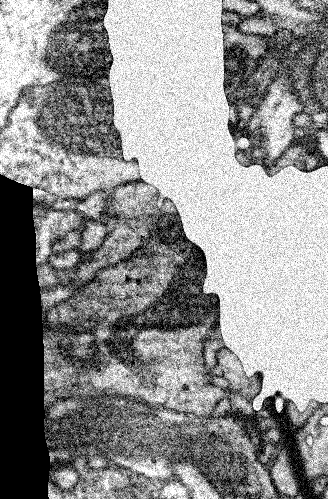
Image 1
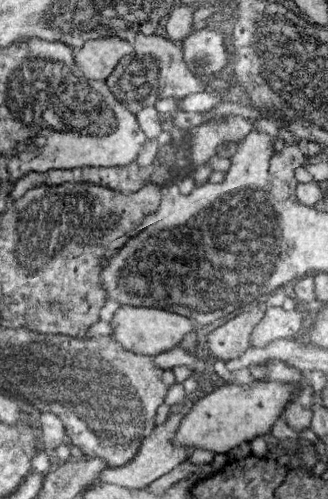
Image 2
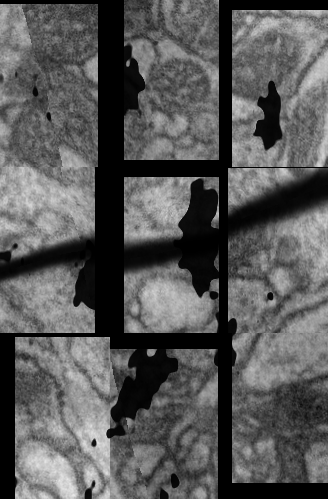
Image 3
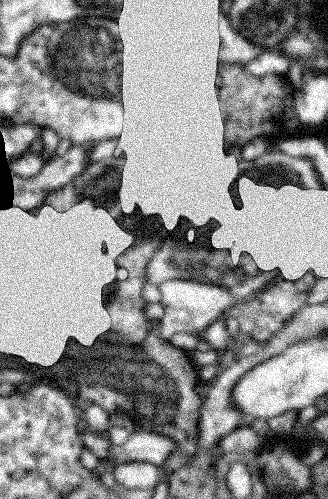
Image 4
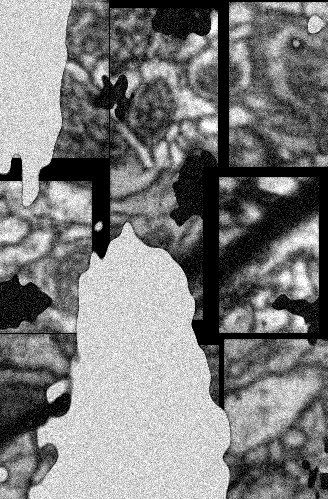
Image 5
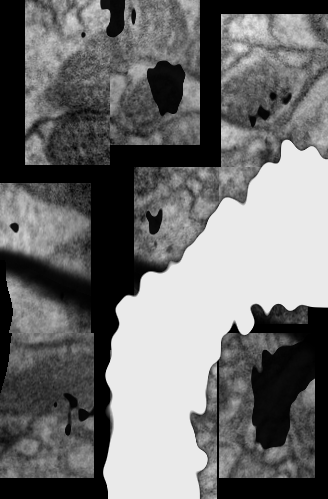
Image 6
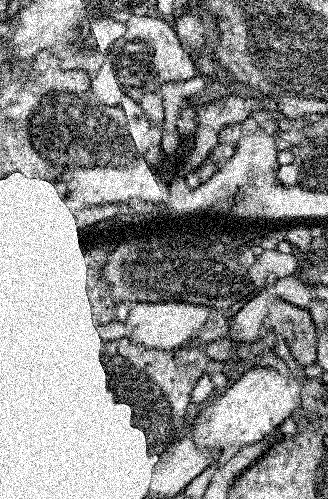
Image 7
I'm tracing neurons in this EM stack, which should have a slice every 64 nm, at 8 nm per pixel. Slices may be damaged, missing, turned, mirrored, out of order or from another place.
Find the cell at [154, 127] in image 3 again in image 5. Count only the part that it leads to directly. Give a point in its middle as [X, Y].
[161, 157]

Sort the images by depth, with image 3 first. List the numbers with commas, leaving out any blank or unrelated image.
3, 6, 1, 4, 5, 2, 7

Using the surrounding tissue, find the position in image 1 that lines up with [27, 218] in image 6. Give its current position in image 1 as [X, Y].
[62, 168]

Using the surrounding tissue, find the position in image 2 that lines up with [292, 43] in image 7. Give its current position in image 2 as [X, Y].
[296, 68]

